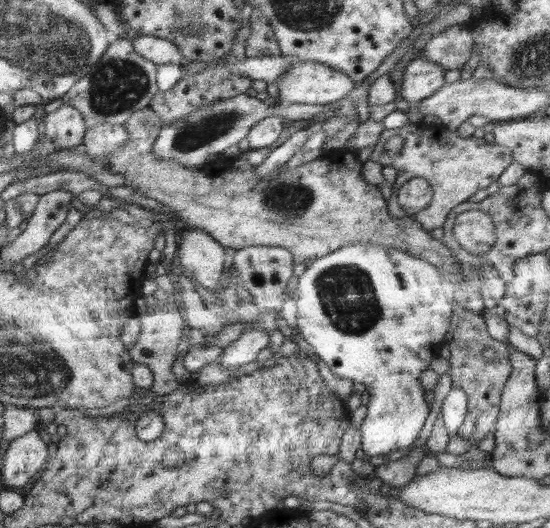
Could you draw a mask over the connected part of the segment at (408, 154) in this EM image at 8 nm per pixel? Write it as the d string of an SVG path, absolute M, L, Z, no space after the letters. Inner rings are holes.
M410 123L400 129L387 129L381 133L379 141L374 145L369 160L384 167L397 169L397 177L393 183L393 195L389 201L389 211L394 218L402 216L398 205L399 189L414 177L424 177L434 190L432 203L425 209L411 215L428 232L441 227L448 218L449 212L457 205L468 201L477 191L486 189L490 183L497 181L505 168L512 162L512 151L509 147L487 143L484 139L461 139L447 129L433 128L432 131L422 131L416 124ZM393 137L403 138L403 148L394 155L385 154L385 143Z

